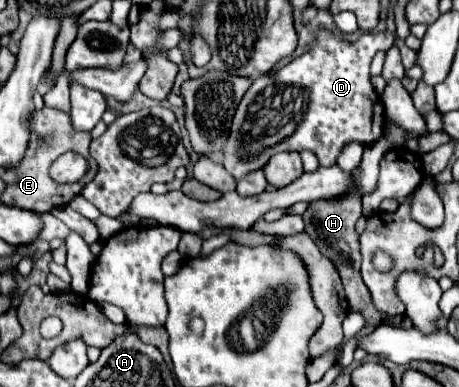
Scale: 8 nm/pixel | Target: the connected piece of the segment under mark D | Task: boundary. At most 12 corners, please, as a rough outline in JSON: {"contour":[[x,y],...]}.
{"contour":[[390,32],[308,52],[252,82],[222,164],[242,180],[286,150],[334,166],[384,136],[370,62]]}

